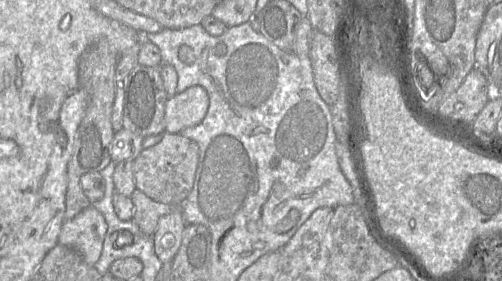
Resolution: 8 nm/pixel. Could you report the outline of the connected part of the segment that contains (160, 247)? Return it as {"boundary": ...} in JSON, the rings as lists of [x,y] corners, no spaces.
{"boundary":[[[175,208],[159,218],[153,234],[153,243],[154,251],[162,263],[172,261],[177,254],[186,226],[180,208]]]}

